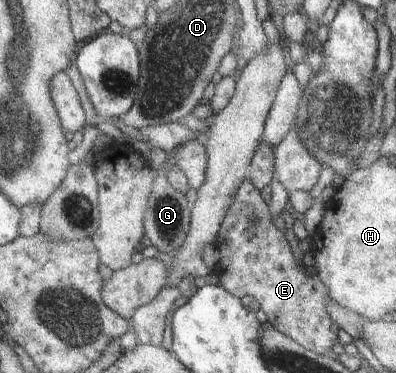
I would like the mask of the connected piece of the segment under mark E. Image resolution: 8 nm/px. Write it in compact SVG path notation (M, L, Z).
M245 178L237 187L226 215L220 222L214 245L220 254L214 273L219 279L221 288L238 299L242 296L251 296L257 300L259 308L265 313L266 322L275 330L288 336L301 348L327 356L325 352L331 349L333 342L337 341L336 331L339 329L327 316L325 308L326 302L329 300L327 289L318 278L313 279L311 276L305 275L303 266L297 267L295 265L284 233L274 227L274 221L270 220L267 204L261 199L259 191L249 179Z

